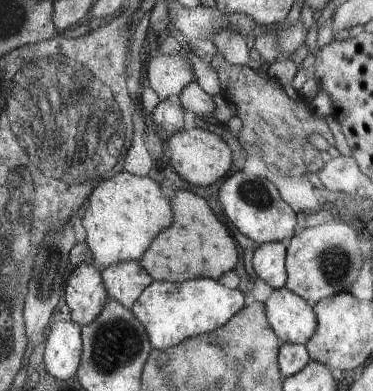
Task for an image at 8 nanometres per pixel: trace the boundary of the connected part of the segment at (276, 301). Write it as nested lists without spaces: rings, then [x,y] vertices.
[[[286,287],[272,289],[264,301],[265,315],[281,343],[306,344],[317,328],[311,304]]]

